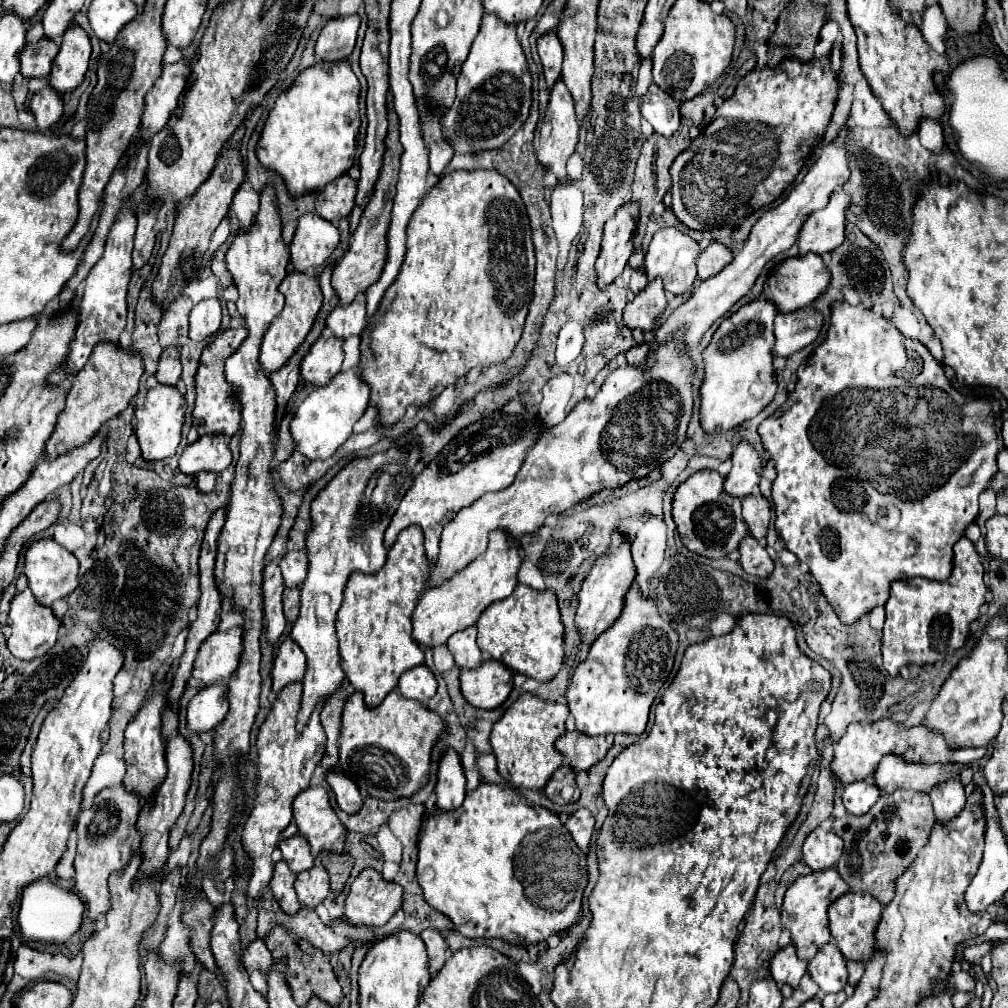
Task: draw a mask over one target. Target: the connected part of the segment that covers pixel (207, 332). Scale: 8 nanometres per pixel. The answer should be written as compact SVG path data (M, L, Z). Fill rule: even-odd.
M209 298L209 300L201 300L199 304L195 304L191 310L189 322L191 322L191 328L189 328L191 340L201 342L201 340L215 336L221 326L219 298Z

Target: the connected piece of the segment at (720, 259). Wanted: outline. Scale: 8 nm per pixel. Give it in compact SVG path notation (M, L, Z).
M711 242L701 252L701 256L697 260L697 274L699 274L701 280L707 280L707 278L715 276L715 272L725 268L731 260L733 260L733 254L727 246L723 246L719 242Z

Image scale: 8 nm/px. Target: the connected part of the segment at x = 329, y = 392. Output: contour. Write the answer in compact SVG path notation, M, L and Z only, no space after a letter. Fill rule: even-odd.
M357 368L339 372L329 384L313 390L291 416L289 432L295 442L295 450L309 460L325 460L333 456L333 452L351 436L351 428L365 412L367 402L369 390L367 384L359 378Z

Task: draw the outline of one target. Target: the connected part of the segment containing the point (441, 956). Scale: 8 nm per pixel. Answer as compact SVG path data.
M423 930L423 932L421 932L421 938L423 938L425 948L427 948L429 970L431 970L431 972L441 970L443 964L445 964L445 952L447 952L445 938L441 936L439 930Z

